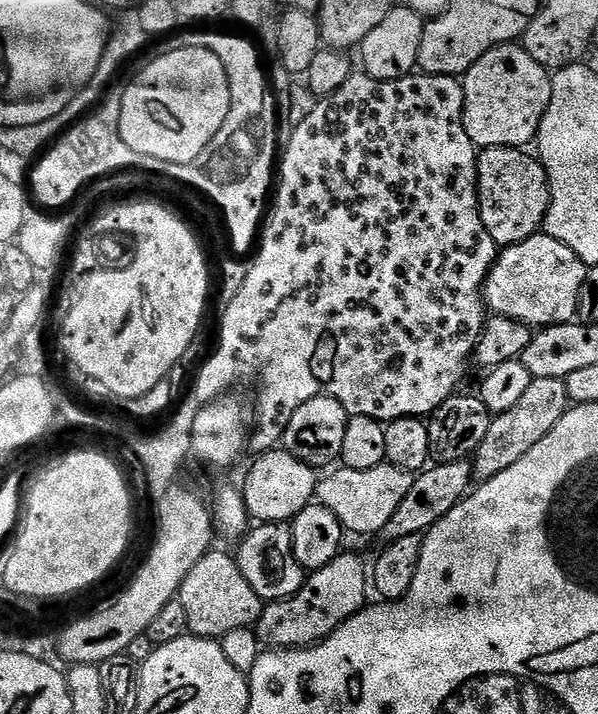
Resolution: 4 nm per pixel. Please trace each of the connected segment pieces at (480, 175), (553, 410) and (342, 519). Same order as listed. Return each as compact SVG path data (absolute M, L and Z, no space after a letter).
M486 148L479 153L476 162L476 190L480 193L480 217L486 226L486 230L490 234L490 238L494 238L497 246L507 246L510 244L517 244L526 238L537 235L544 227L544 219L548 213L548 207L552 201L552 195L548 189L548 175L544 172L544 167L540 165L539 159L535 155L527 156L527 151L518 148Z
M534 378L530 382L526 394L522 394L518 406L514 410L506 410L493 415L490 430L486 430L486 438L482 438L482 446L478 446L472 471L477 481L483 482L502 474L502 470L510 470L518 458L530 454L554 426L558 426L561 418L568 413L570 401L564 380L558 378Z
M387 462L374 466L370 470L354 470L343 466L337 467L333 476L319 481L316 496L319 503L325 504L336 515L345 533L357 532L360 536L368 536L371 532L383 533L385 526L394 518L398 506L410 494L414 479L413 473L404 472Z

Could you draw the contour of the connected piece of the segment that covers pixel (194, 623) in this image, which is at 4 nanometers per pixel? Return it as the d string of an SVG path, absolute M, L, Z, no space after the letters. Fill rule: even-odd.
M209 550L186 574L178 593L178 602L184 607L188 632L201 638L219 638L230 630L252 628L264 611L265 601L261 600L252 584L243 576L237 561L224 552Z

